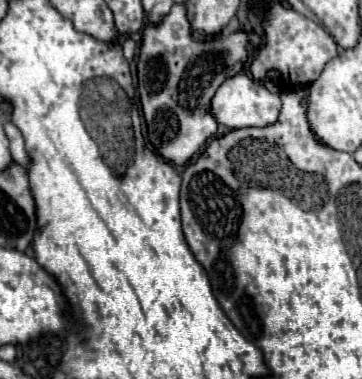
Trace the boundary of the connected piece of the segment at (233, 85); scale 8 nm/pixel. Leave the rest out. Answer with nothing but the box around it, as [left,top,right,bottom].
[212,74,282,128]

